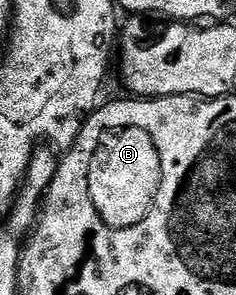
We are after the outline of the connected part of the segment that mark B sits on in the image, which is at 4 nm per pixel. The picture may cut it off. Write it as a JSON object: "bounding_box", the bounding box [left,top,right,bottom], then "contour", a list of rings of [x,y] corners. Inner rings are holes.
{"bounding_box":[85,125,162,232],"contour":[[[120,125],[103,130],[102,136],[95,140],[90,151],[89,172],[85,176],[85,192],[93,212],[98,214],[98,219],[109,232],[126,231],[131,226],[146,223],[148,213],[140,213],[140,201],[145,207],[155,205],[158,194],[162,191],[162,184],[162,159],[158,159],[158,147],[154,147],[154,139],[146,131],[133,125]]]}

